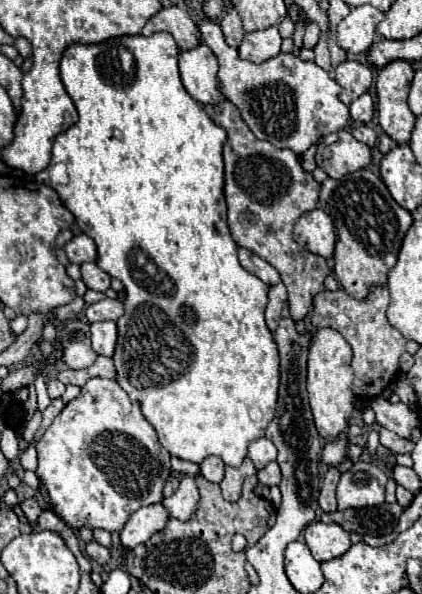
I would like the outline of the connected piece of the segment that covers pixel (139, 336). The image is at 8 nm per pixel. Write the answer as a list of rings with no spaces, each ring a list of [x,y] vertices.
[[[155,32],[151,36],[119,36],[109,38],[99,44],[69,44],[61,58],[61,80],[69,92],[79,120],[61,132],[53,144],[53,164],[63,162],[69,170],[69,184],[51,184],[61,202],[73,212],[77,226],[83,234],[95,240],[97,244],[97,266],[109,276],[115,276],[125,286],[125,314],[117,320],[119,338],[113,354],[117,366],[117,382],[127,392],[127,396],[141,406],[143,416],[155,426],[161,446],[181,460],[201,464],[207,456],[219,456],[227,466],[241,466],[247,456],[247,444],[263,438],[267,424],[275,416],[277,408],[277,388],[279,388],[279,354],[273,340],[273,334],[265,326],[265,306],[269,286],[257,276],[249,274],[237,260],[237,244],[233,242],[227,228],[227,208],[223,198],[223,156],[221,146],[227,140],[227,132],[213,124],[205,114],[201,104],[197,104],[181,84],[179,66],[177,66],[179,48],[169,32]]]

